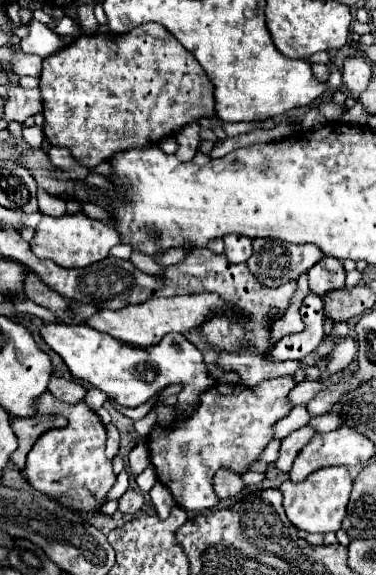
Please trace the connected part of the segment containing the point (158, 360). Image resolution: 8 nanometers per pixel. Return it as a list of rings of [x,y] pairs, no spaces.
[[[43,325],[41,335],[45,343],[61,355],[61,359],[77,379],[83,379],[93,387],[101,389],[111,401],[115,401],[121,407],[135,409],[147,403],[165,387],[181,385],[175,409],[179,417],[189,417],[201,401],[201,395],[217,383],[209,375],[201,351],[181,333],[167,333],[163,341],[147,349],[133,347],[129,343],[113,339],[111,335],[95,331],[89,325]]]

